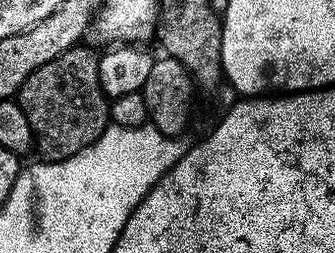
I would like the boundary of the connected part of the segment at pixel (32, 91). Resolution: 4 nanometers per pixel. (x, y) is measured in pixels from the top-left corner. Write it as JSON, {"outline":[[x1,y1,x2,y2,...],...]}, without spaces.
{"outline":[[84,47,66,50,54,62,38,66,19,90,18,102,26,114,26,122,30,122,35,151,40,151,45,161,65,160,78,154,78,150,95,142,110,123,110,100,98,78,97,53]]}

